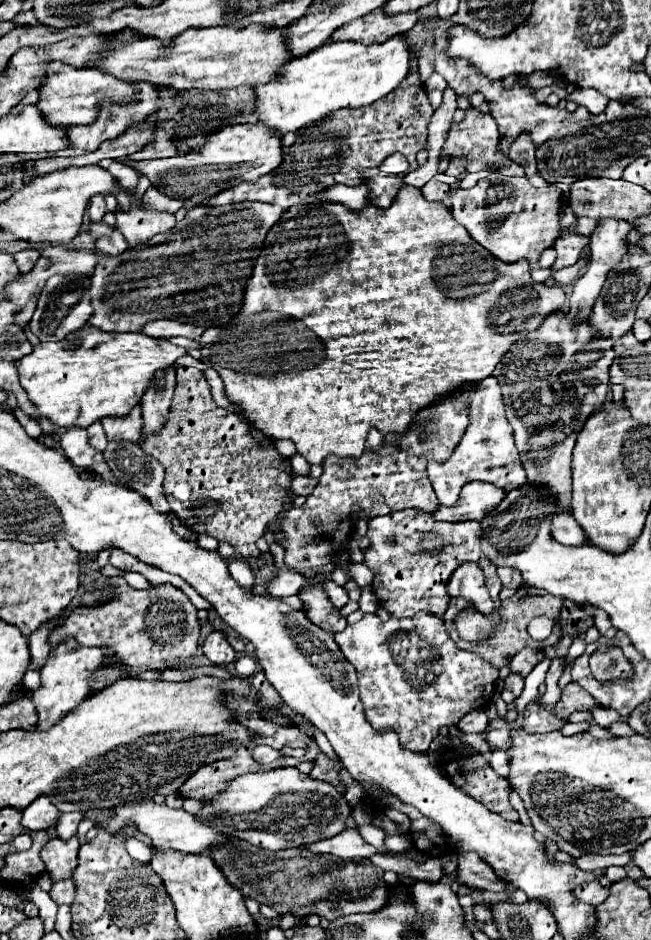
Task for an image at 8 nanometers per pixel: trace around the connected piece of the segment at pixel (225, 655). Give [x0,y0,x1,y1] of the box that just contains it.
[201,630,235,666]

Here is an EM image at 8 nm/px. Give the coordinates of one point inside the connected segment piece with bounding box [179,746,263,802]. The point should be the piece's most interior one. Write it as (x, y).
(209, 782)

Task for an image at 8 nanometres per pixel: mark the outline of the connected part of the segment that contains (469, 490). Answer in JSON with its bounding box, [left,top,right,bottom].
[435,482,505,522]

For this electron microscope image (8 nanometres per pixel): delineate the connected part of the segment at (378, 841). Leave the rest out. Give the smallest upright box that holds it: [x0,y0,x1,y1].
[359,824,385,850]

